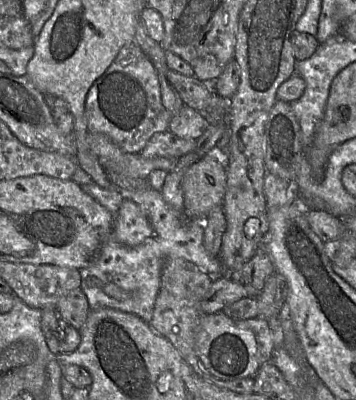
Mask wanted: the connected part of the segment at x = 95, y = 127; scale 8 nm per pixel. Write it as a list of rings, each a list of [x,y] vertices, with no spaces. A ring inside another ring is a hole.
[[[137,43],[124,45],[106,71],[91,86],[86,98],[85,118],[89,132],[107,136],[127,154],[139,154],[153,135],[169,129],[172,115],[162,104],[158,72]]]

